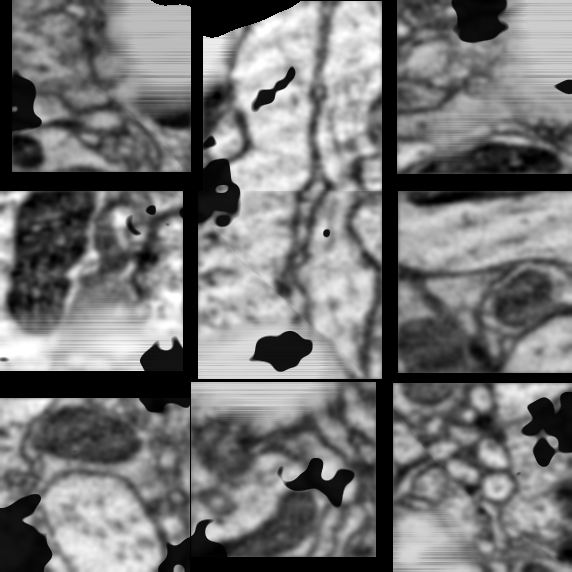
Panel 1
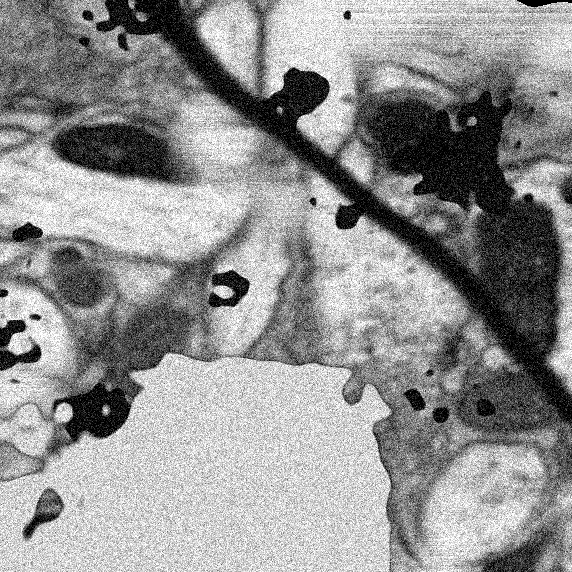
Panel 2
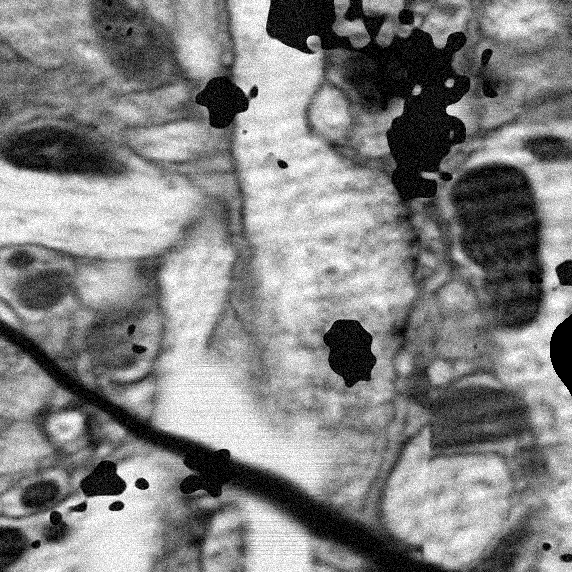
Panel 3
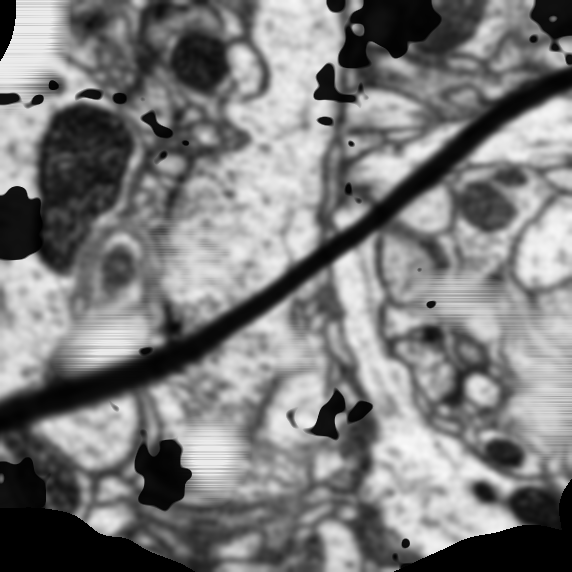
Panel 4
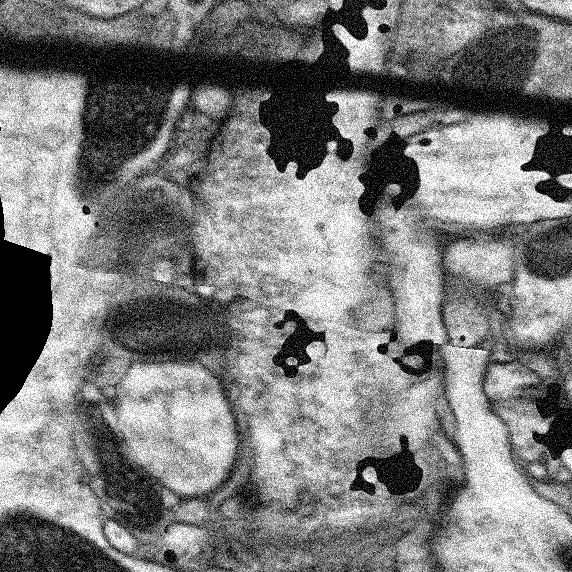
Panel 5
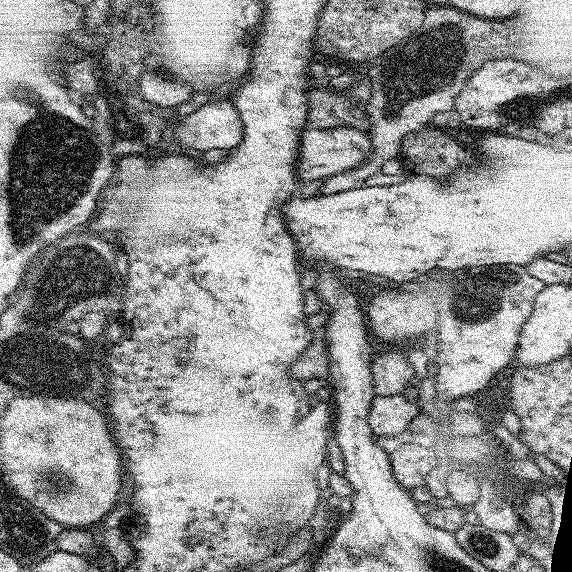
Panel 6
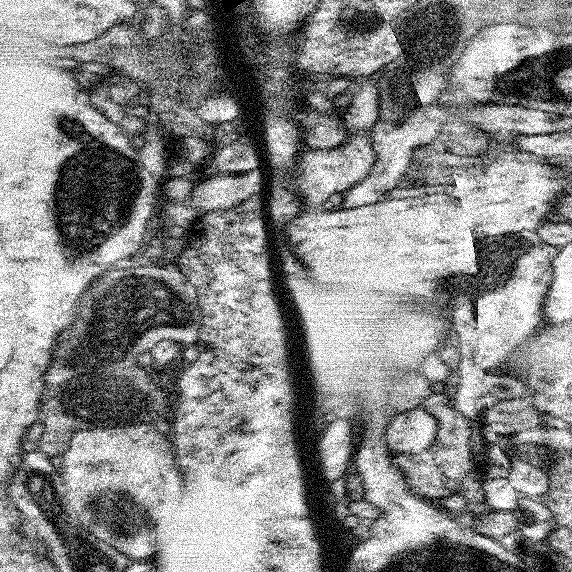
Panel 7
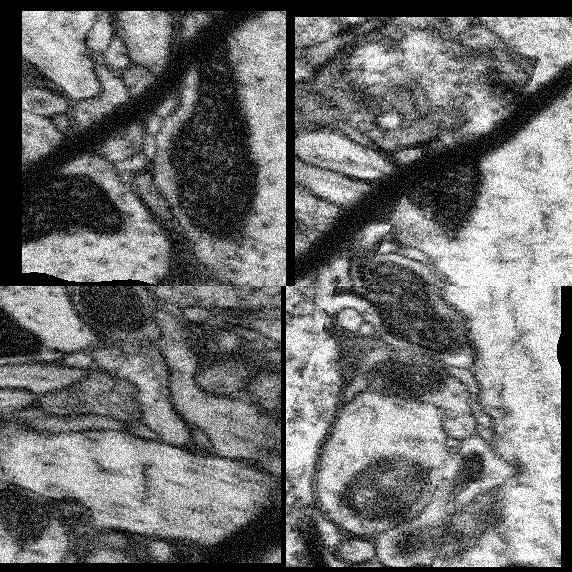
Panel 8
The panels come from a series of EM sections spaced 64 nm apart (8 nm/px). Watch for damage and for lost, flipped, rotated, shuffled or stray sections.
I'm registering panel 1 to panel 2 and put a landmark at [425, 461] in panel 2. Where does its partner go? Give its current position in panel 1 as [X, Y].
[165, 501]

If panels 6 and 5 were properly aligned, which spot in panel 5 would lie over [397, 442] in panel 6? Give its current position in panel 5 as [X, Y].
[512, 413]

